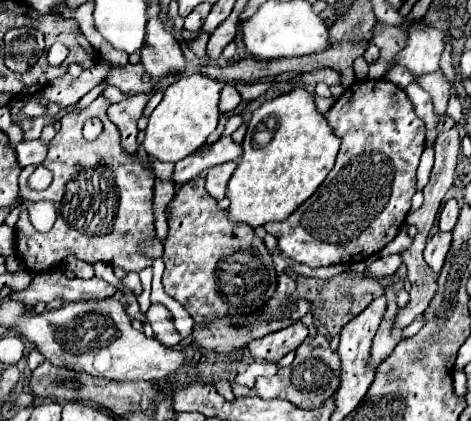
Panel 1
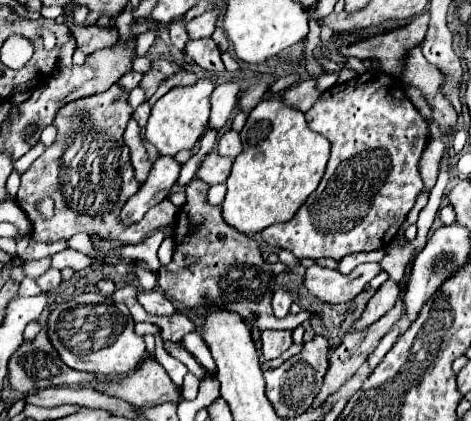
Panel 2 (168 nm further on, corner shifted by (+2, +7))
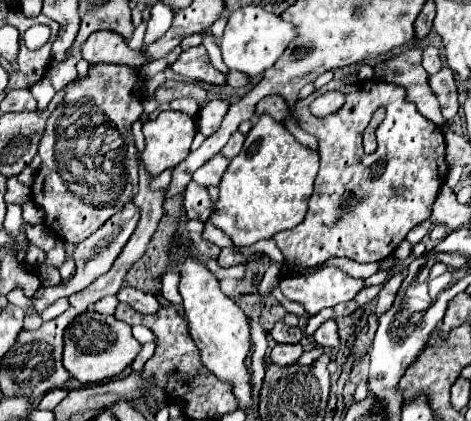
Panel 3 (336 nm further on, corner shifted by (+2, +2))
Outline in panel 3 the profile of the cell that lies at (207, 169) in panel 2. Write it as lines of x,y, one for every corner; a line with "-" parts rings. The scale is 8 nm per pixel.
216,154
212,160
208,160
202,168
198,168
194,172
192,180
196,184
200,184
200,186
206,186
206,188
208,186
218,186
222,176
224,176
224,172
226,172
226,168
228,168
228,164
230,164
228,158
224,158
222,154

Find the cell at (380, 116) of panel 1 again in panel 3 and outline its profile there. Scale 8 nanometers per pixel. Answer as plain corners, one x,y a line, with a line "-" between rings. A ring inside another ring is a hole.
334,78
298,102
296,118
302,130
318,138
320,172
304,222
292,230
278,232
274,236
276,246
290,266
300,268
318,266
332,256
344,256
356,262
380,262
388,258
406,234
430,216
438,188
444,184
448,166
440,126
426,120
406,100
404,88
384,80
342,84
-
332,90
344,94
342,108
324,118
314,116
310,104
-
380,106
386,108
386,118
378,126
378,148
366,154
362,148
362,132

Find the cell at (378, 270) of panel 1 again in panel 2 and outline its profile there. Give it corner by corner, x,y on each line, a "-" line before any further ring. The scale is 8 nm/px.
378,263
358,265
348,275
342,275
340,271
332,271
320,265
312,265
306,269
302,283
308,289
308,293
322,303
346,303
352,301
360,291
364,291
370,279
374,279
378,273

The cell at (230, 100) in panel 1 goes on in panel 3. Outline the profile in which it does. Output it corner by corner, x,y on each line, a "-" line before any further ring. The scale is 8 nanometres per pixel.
214,98
214,100
208,100
200,112
198,112
198,118
196,118
196,124
198,124
198,130
204,134
204,136
210,136
214,134
218,128
220,128
220,122
224,118
224,114
228,112
228,100
222,100
222,98

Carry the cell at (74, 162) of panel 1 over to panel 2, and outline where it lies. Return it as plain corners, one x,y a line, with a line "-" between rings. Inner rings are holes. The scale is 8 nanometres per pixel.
114,83
104,93
96,93
96,95
78,99
78,101
66,103
58,111
58,115
54,119
54,125
58,129
56,141
22,175
22,183
20,183
20,191
18,191
18,205
22,207
22,211
28,215
30,223
32,223
32,237
34,237
34,241
48,241
48,243
52,243
52,241
60,241
60,239
70,239
72,235
76,235
80,231
82,233
90,233
92,231
92,233
98,233
102,239
118,239
122,243
136,245
136,243
142,243
144,237
150,231
154,231
154,229
158,229
162,225
172,225
176,221
176,215
178,215
180,209
174,207
170,201
162,201
160,205
150,209
146,213
146,217
138,225
130,225
130,227
118,225
118,213
120,213
122,205
126,203
128,197
132,197
140,189
138,181
134,181
134,167
130,163
128,145
122,139
122,133
124,133
132,113
134,113
134,109
128,103
128,91
124,87
120,87
118,83
-
42,197
54,199
54,205
62,197
66,197
66,199
72,197
72,201
70,201
70,207
54,207
52,219
44,219
36,211
36,203

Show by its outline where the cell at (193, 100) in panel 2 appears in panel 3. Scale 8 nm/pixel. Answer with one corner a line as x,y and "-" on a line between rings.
164,110
156,120
144,124
146,148
142,152
142,162
146,170
158,176
166,168
180,164
192,146
196,134
196,120
188,114

